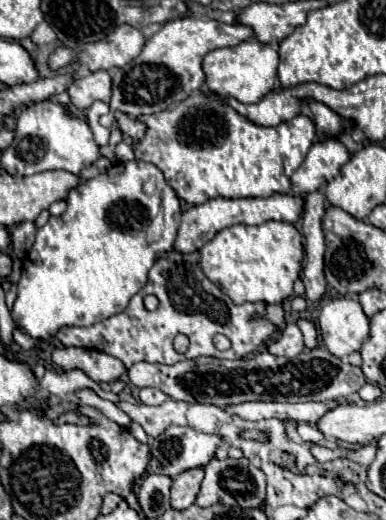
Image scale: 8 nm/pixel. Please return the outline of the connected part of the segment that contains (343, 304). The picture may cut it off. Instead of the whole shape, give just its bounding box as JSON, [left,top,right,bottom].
[318,298,370,358]

